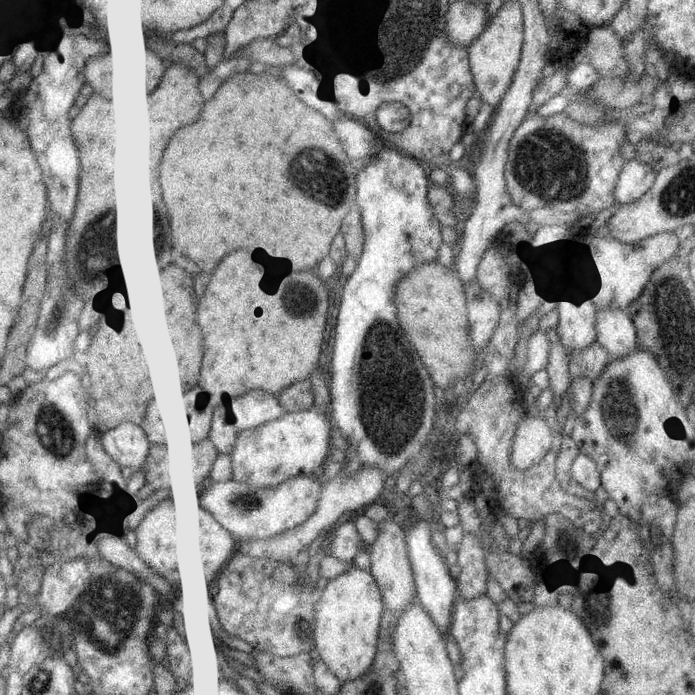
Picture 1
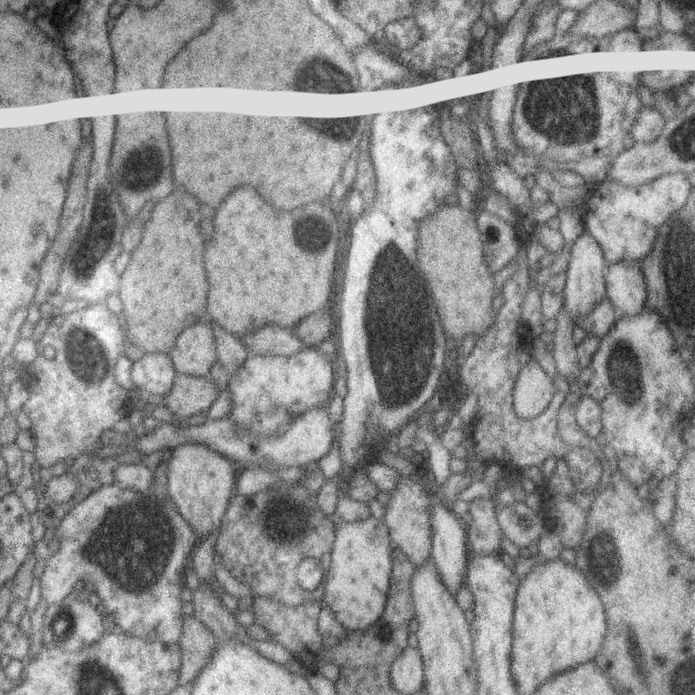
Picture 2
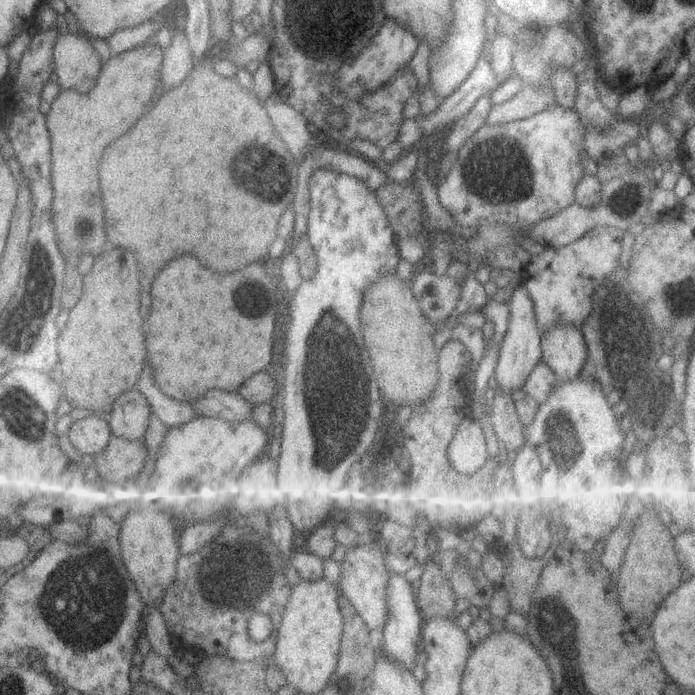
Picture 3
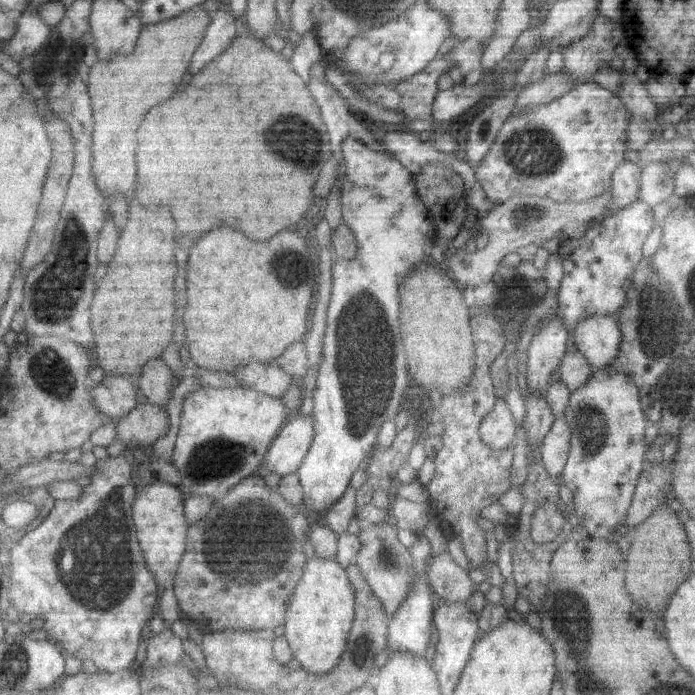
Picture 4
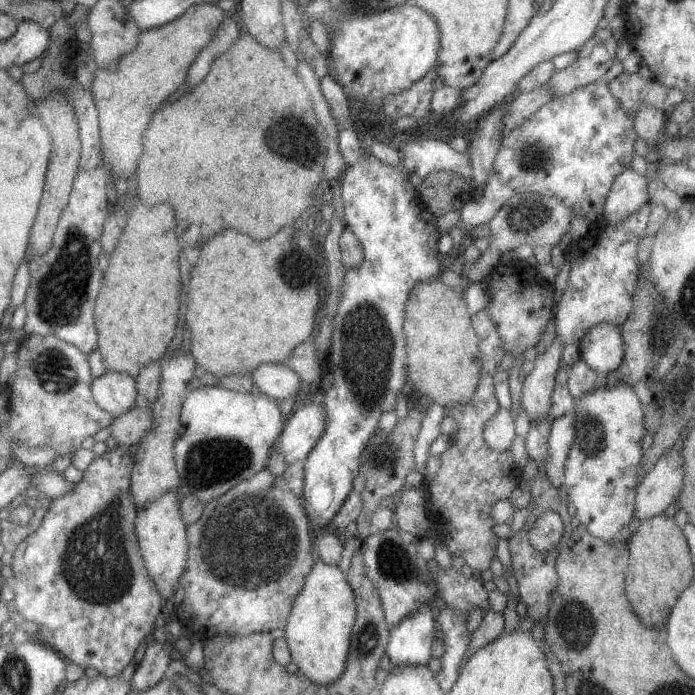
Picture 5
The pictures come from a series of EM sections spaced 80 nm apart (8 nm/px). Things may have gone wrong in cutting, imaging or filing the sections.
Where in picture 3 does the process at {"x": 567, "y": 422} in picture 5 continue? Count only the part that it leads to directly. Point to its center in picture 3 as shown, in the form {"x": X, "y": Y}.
{"x": 525, "y": 469}

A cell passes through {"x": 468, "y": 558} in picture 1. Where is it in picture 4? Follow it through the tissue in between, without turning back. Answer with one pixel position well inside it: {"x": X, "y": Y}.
{"x": 448, "y": 582}

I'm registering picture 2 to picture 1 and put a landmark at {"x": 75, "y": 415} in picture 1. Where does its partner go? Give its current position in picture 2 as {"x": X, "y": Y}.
{"x": 105, "y": 345}

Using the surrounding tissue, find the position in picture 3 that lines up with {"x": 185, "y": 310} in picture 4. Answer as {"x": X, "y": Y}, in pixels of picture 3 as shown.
{"x": 155, "y": 343}

